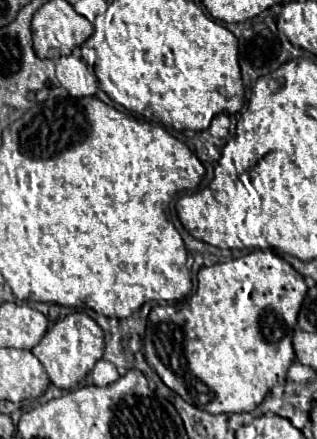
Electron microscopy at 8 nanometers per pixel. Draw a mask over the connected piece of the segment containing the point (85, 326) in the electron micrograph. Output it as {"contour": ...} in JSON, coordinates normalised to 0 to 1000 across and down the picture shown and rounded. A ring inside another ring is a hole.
{"contour":[[[233,711],[233,715],[183,729],[170,743],[158,743],[158,752],[139,761],[126,784],[101,793],[101,806],[145,838],[158,870],[196,888],[233,884],[322,815],[322,802],[328,802],[328,756],[265,711]]]}

